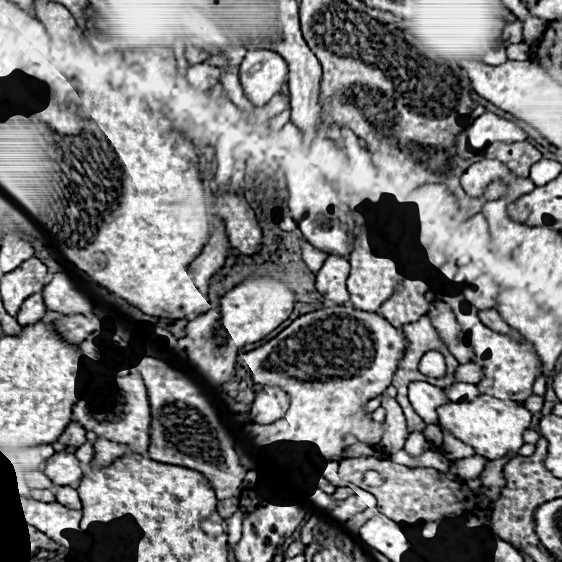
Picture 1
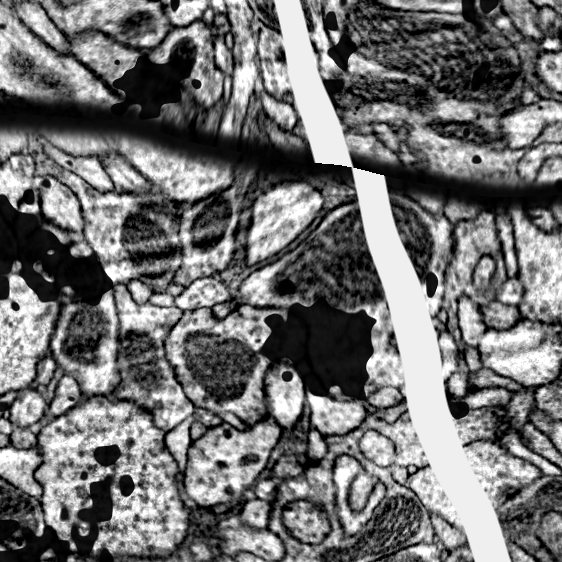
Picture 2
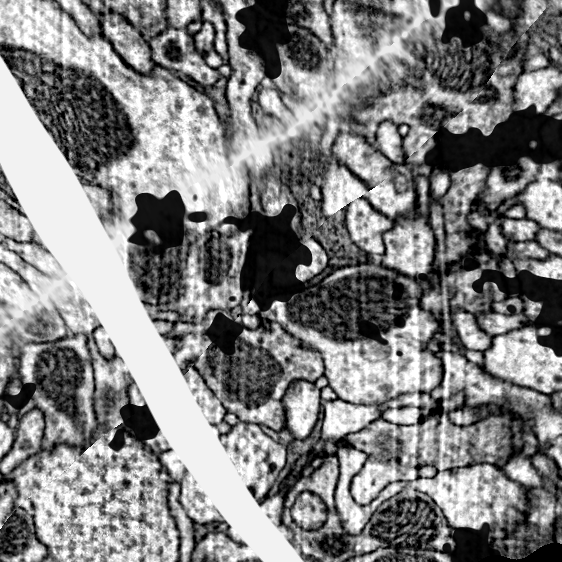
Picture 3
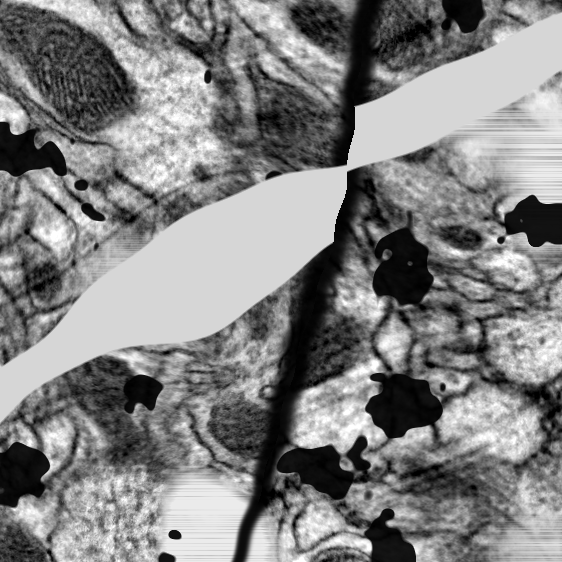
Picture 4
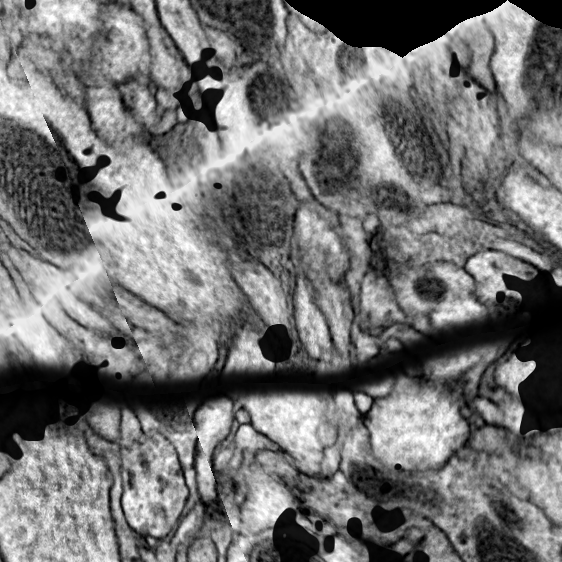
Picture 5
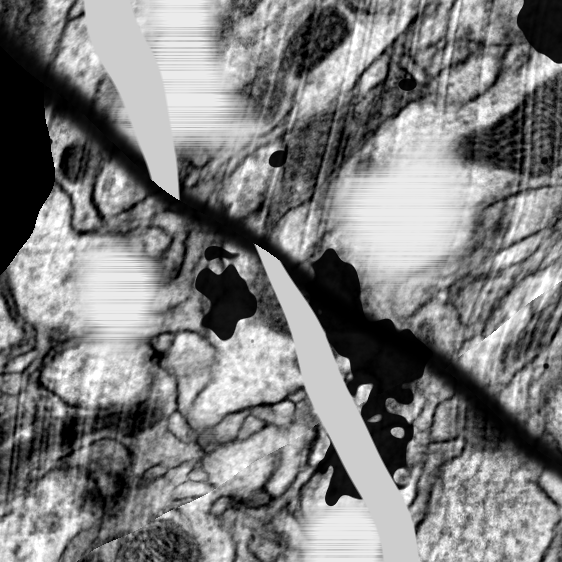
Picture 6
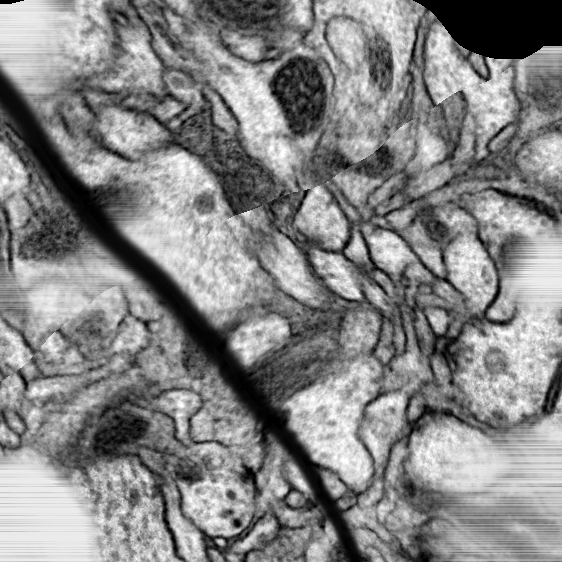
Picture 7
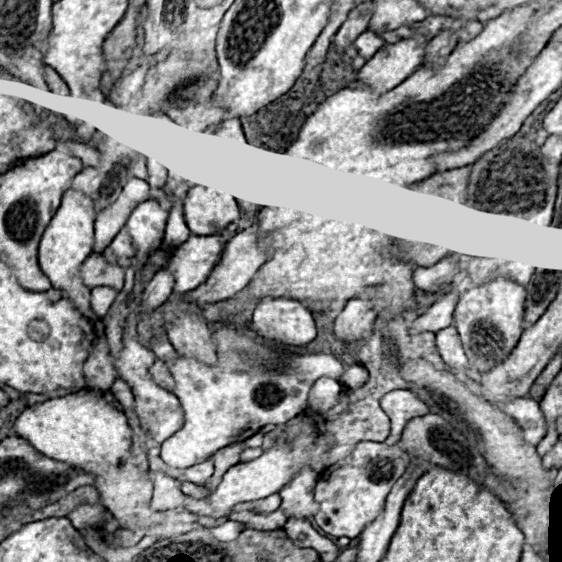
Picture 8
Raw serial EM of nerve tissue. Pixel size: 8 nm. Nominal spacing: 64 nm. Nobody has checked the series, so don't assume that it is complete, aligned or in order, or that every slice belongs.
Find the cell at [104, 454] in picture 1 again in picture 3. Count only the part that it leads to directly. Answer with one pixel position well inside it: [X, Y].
[31, 429]

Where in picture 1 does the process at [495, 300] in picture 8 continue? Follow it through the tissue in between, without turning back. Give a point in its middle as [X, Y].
[66, 294]

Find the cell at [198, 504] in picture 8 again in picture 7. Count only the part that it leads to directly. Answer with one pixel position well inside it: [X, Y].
[354, 518]

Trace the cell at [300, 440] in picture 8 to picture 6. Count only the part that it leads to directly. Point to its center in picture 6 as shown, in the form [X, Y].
[230, 465]

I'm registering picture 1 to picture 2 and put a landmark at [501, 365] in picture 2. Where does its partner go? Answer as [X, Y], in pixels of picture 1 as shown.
[462, 438]

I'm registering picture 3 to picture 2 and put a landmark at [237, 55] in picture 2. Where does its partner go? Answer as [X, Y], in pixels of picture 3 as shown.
[234, 54]

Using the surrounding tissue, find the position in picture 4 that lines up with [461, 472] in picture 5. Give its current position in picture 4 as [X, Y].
[541, 476]

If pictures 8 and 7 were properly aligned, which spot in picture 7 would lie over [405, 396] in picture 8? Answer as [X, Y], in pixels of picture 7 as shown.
[177, 394]

